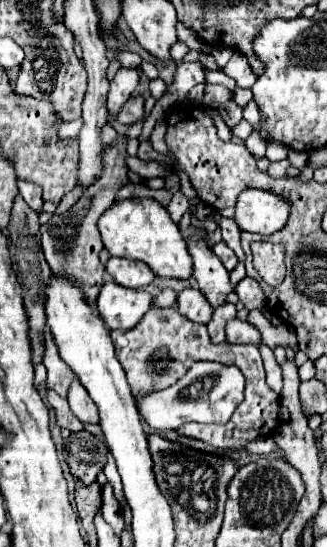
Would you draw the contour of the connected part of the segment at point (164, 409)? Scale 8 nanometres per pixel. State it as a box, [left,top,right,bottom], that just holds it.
[136,361,244,431]

